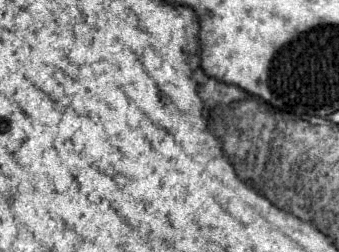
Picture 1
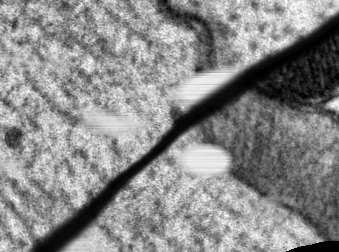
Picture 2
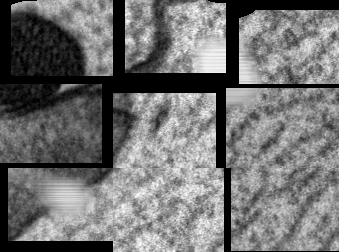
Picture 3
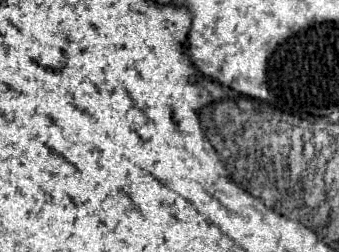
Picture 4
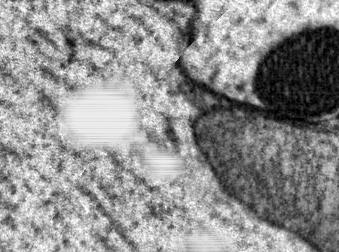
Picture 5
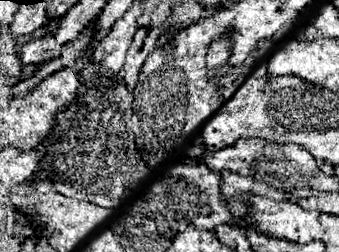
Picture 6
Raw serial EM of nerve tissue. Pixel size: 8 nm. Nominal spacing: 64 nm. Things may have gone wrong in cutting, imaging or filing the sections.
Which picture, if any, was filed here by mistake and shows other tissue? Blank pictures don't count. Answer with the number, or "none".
6

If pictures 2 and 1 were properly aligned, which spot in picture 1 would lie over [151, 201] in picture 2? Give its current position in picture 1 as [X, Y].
[162, 214]

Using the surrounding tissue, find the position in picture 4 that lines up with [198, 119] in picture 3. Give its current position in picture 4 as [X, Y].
[129, 111]

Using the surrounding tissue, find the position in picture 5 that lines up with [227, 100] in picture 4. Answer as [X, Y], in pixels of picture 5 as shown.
[220, 108]

